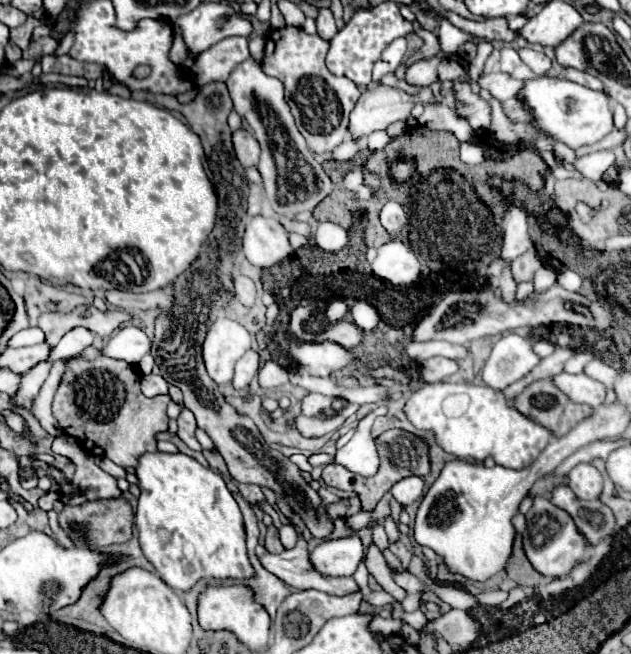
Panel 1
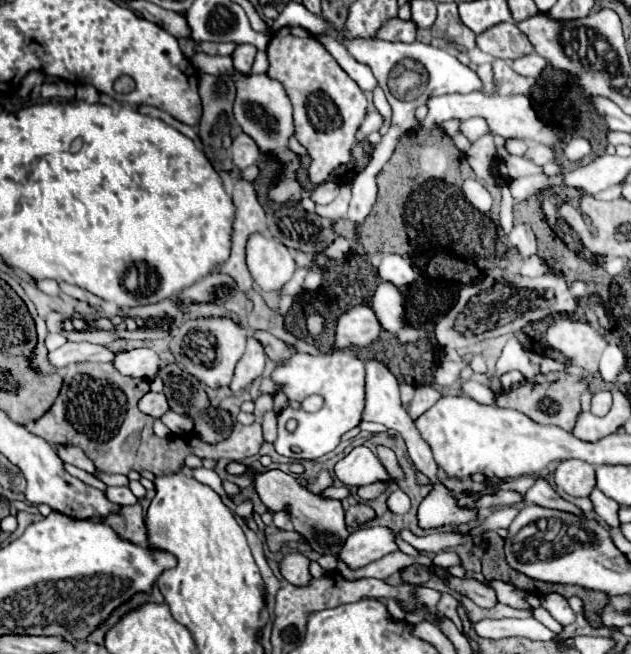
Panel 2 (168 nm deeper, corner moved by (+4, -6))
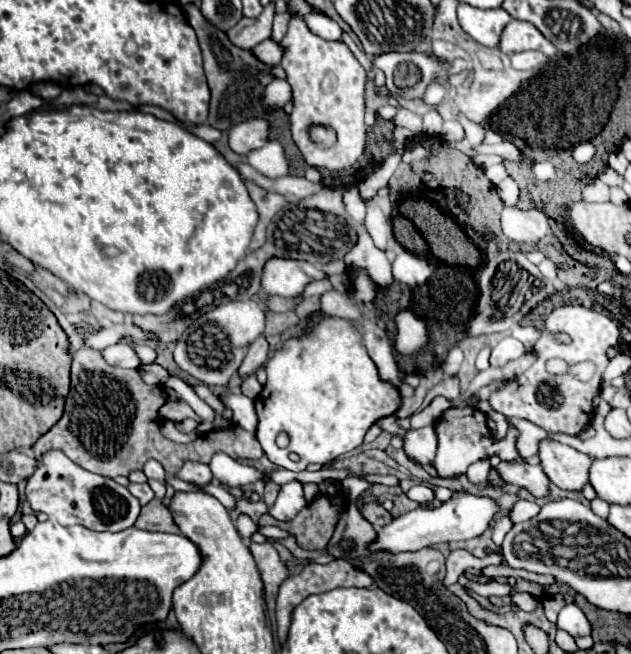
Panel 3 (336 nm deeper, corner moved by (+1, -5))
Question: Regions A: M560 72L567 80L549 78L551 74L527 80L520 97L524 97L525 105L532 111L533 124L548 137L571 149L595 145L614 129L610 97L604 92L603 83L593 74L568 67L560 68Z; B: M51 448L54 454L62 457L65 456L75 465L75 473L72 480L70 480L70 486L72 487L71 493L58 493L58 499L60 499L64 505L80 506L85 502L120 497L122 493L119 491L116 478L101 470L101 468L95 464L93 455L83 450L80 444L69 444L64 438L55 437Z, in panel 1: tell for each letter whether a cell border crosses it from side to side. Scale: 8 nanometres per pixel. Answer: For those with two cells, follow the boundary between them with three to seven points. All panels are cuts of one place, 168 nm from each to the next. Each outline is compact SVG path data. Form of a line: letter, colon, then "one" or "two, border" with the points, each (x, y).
A: two, border (567, 80), (570, 79), (582, 85), (603, 90)
B: one

